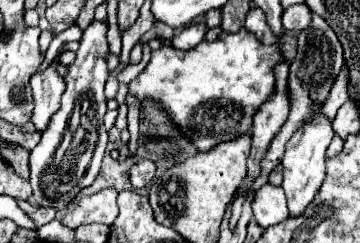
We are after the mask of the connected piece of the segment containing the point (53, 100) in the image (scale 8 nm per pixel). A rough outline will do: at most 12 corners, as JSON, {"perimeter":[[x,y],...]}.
{"perimeter":[[62,50],[46,70],[32,74],[32,122],[44,132],[60,108],[64,76],[58,72]]}

